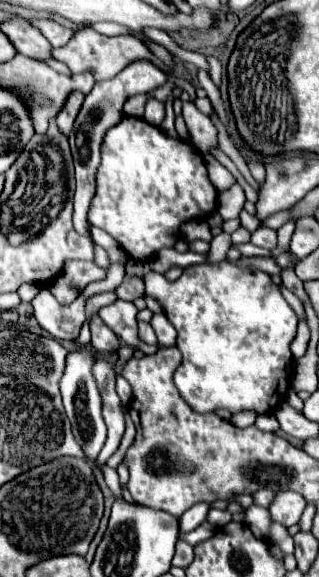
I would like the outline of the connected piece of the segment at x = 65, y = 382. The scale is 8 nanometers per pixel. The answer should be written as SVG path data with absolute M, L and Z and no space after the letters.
M77 347L77 351L73 351L67 357L67 367L65 373L61 377L61 397L63 397L63 405L65 405L65 413L71 421L71 429L73 429L73 437L75 441L81 445L81 449L85 451L85 457L89 463L93 463L105 443L107 437L107 427L105 421L101 417L101 397L99 397L99 389L95 385L95 379L91 375L91 367L95 363L95 355L91 351L91 347Z

